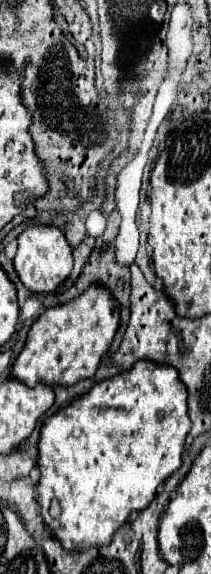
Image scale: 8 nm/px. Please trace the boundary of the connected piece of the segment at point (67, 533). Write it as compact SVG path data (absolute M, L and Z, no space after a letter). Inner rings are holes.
M138 361L122 375L96 383L88 393L62 407L48 417L40 431L38 441L38 469L40 481L36 487L38 505L42 517L54 537L68 551L86 551L98 543L110 543L120 525L126 523L132 511L146 509L160 483L164 483L182 463L182 451L186 435L192 429L188 417L188 391L180 381L180 375L170 365L158 365L154 361ZM108 409L118 409L118 417L98 417ZM58 499L62 515L52 519L48 513L50 501Z

